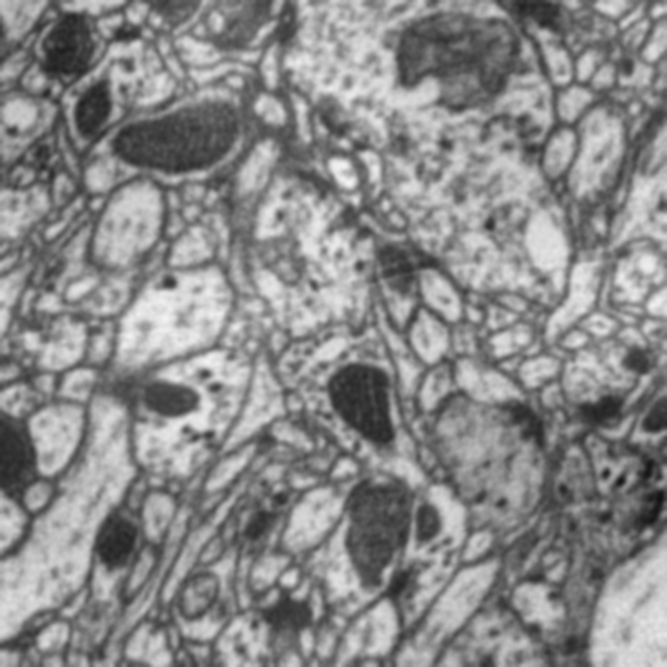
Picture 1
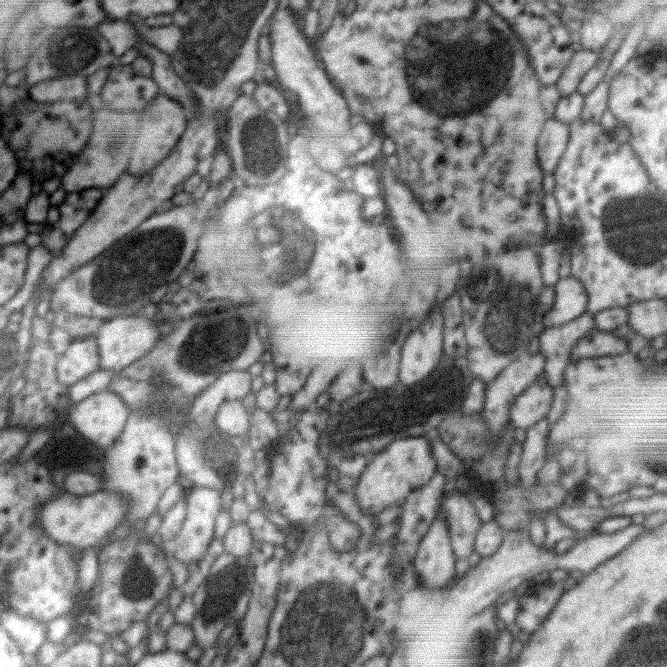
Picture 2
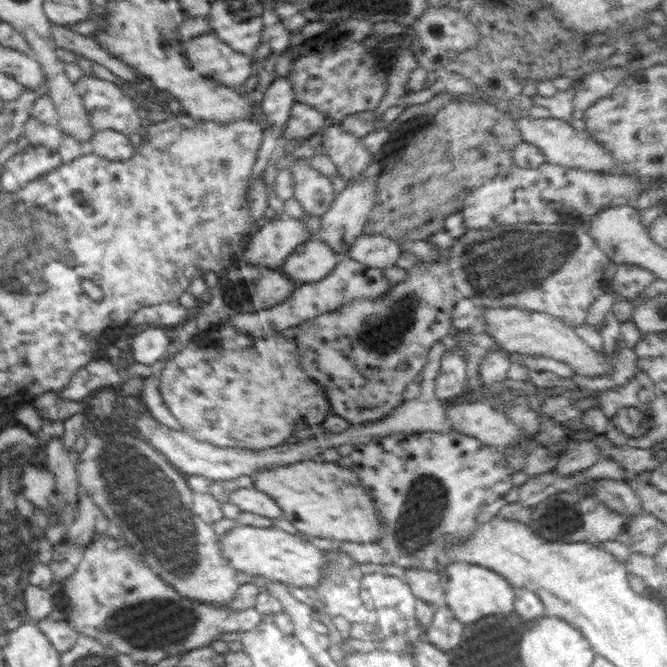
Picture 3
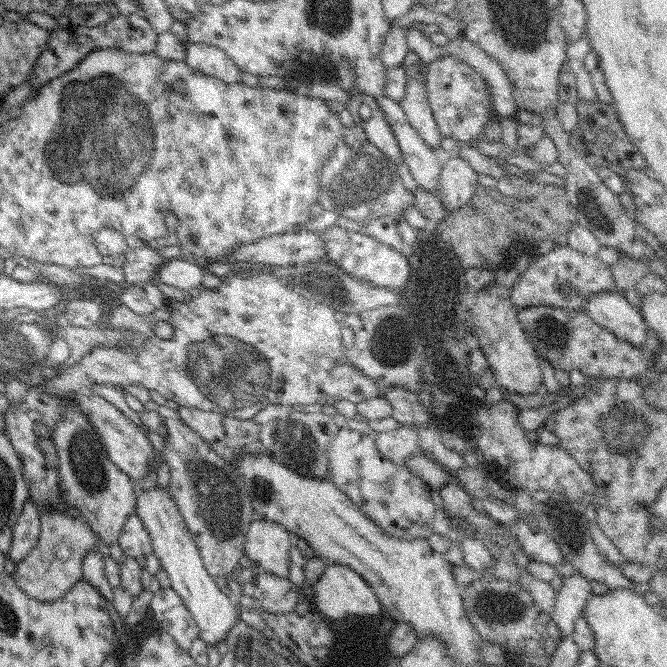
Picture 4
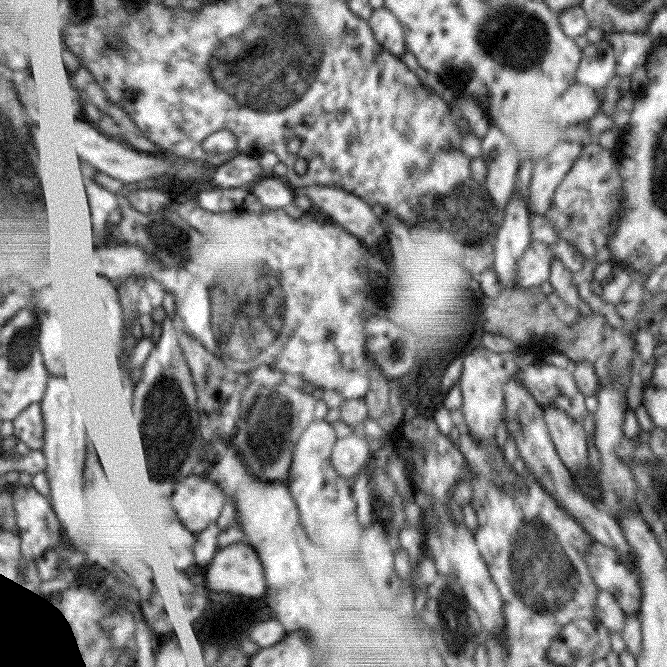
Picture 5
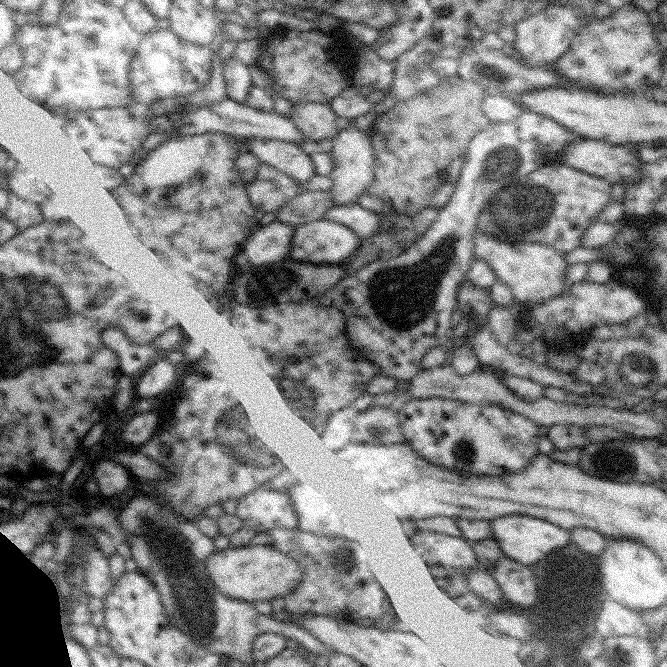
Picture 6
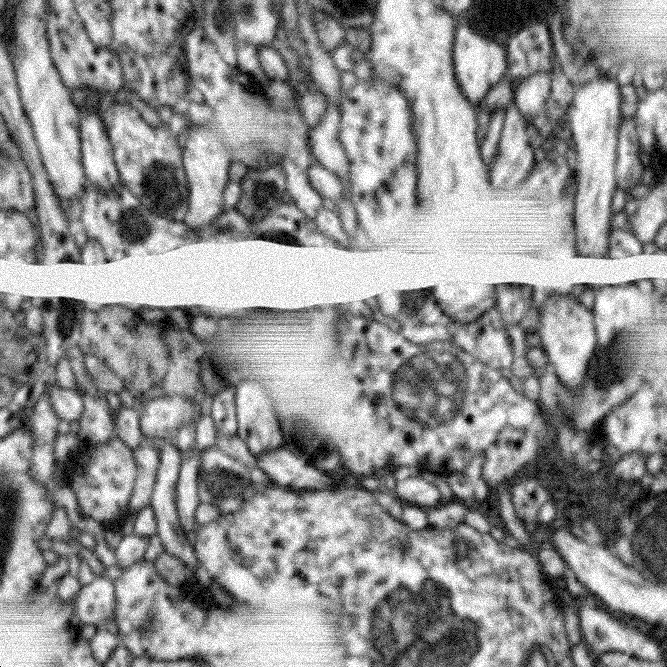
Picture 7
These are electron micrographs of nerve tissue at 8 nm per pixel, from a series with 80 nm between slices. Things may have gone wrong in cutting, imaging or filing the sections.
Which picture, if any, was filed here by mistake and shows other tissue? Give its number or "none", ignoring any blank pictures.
none

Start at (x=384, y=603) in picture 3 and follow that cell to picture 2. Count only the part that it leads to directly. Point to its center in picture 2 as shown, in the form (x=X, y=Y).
(x=123, y=340)

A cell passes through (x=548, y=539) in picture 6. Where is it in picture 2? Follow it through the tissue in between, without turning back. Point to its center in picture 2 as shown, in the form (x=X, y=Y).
(x=100, y=419)

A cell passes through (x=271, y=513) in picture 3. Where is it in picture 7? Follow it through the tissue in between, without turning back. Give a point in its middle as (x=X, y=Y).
(x=482, y=337)

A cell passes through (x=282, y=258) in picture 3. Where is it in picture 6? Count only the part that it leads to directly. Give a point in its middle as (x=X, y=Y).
(x=268, y=243)

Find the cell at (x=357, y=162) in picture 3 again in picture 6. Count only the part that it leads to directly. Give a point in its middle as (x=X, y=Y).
(x=317, y=121)

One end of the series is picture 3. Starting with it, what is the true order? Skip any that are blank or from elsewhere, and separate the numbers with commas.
3, 1, 6, 7, 4, 5, 2

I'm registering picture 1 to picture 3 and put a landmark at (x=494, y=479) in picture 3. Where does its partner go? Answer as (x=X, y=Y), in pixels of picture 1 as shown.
(x=172, y=462)

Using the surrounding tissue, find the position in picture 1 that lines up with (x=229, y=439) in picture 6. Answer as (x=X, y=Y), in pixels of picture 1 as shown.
(x=280, y=240)

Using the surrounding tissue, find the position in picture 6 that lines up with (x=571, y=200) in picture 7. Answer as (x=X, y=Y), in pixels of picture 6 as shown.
(x=338, y=609)

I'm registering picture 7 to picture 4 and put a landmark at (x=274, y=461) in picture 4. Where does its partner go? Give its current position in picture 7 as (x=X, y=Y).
(x=444, y=288)

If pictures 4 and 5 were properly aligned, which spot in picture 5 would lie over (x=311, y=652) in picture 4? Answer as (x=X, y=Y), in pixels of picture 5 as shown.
(x=157, y=616)

